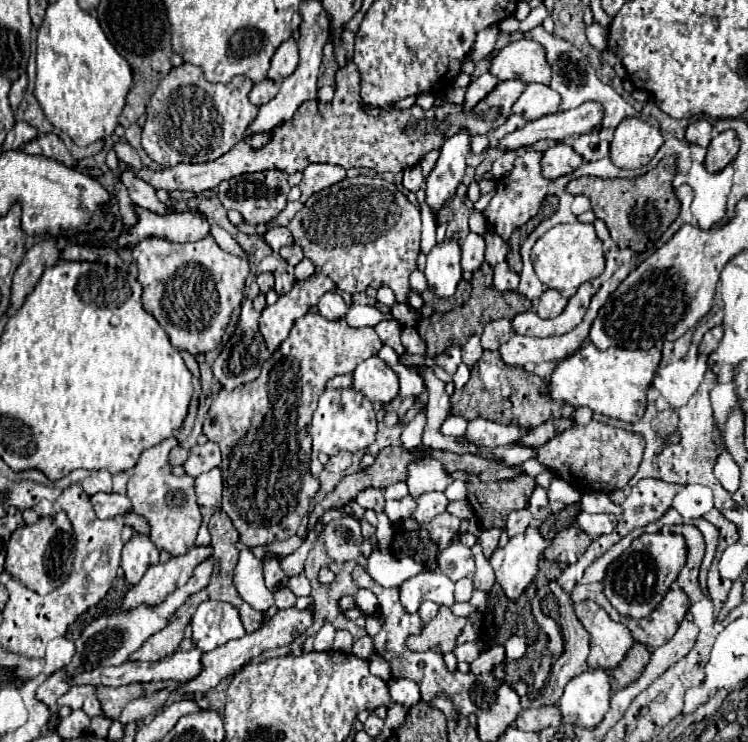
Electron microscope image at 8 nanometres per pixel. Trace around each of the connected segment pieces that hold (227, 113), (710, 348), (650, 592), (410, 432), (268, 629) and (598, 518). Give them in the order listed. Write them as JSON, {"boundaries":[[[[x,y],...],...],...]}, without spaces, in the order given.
{"boundaries":[[[[195,64],[171,68],[147,106],[147,122],[141,136],[143,150],[161,166],[217,160],[247,136],[247,128],[257,116],[259,108],[247,98],[251,88],[253,82],[245,76],[235,76],[229,84],[221,84],[207,82]]],[[[711,328],[705,336],[703,336],[703,340],[701,340],[701,344],[699,344],[699,354],[713,354],[715,352],[715,348],[719,346],[719,342],[721,342],[721,328]]],[[[669,532],[641,534],[607,568],[607,574],[603,580],[605,596],[619,614],[629,616],[629,618],[645,618],[665,598],[667,590],[677,580],[685,562],[687,562],[687,544],[685,544],[683,536],[669,534]]],[[[423,408],[423,412],[419,412],[419,416],[415,416],[415,420],[411,420],[409,424],[405,424],[405,430],[401,434],[403,448],[407,448],[407,450],[423,448],[423,444],[421,444],[423,428],[425,428],[425,408]]],[[[297,608],[279,610],[263,628],[259,628],[259,630],[255,630],[255,632],[251,632],[251,634],[245,634],[245,636],[239,638],[239,640],[229,640],[227,644],[223,644],[223,646],[207,652],[207,654],[203,656],[203,666],[205,666],[203,672],[201,672],[195,680],[187,682],[179,692],[181,692],[181,694],[205,694],[205,692],[209,692],[209,690],[211,690],[213,686],[217,686],[223,678],[227,678],[229,674],[239,672],[251,658],[259,656],[263,650],[289,646],[297,636],[301,636],[301,634],[313,624],[313,618],[315,618],[315,614],[313,614],[311,610],[307,610],[307,608],[305,608],[305,610],[297,610]]],[[[581,512],[577,516],[577,526],[591,538],[599,538],[603,534],[609,534],[615,530],[617,526],[617,518],[615,514],[589,514],[589,512]]]]}

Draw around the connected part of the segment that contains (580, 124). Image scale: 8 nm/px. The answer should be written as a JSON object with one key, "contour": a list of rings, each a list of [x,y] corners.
{"contour":[[[595,102],[581,104],[575,110],[559,110],[555,114],[547,114],[539,120],[527,122],[523,128],[505,134],[497,148],[499,150],[523,150],[539,140],[555,140],[565,142],[567,138],[575,134],[587,134],[591,130],[597,130],[601,120],[601,108]]]}

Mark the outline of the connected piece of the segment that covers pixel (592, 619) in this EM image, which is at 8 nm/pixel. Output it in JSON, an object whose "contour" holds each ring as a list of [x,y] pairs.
{"contour":[[[583,600],[575,604],[575,614],[591,634],[589,666],[613,670],[619,666],[633,646],[633,636],[625,624],[613,622],[609,614],[593,600]]]}

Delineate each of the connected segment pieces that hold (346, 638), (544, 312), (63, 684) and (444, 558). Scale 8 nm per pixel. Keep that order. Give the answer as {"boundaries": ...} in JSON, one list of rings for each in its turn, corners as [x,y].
{"boundaries":[[[[337,632],[337,640],[335,640],[333,650],[349,652],[349,650],[351,650],[351,644],[353,644],[353,638],[351,638],[351,634],[349,634],[349,632]]],[[[545,290],[537,304],[537,314],[541,318],[555,318],[559,316],[567,306],[567,298],[563,298],[557,290]]],[[[53,672],[45,682],[43,686],[39,686],[39,700],[43,700],[49,708],[55,708],[57,712],[57,698],[67,692],[67,688],[71,688],[71,684],[67,684],[67,676],[63,672]]],[[[455,542],[451,546],[447,546],[439,558],[437,558],[439,570],[449,576],[451,580],[461,580],[467,578],[475,572],[475,562],[473,562],[473,554],[467,546],[463,546],[461,542]]]]}

